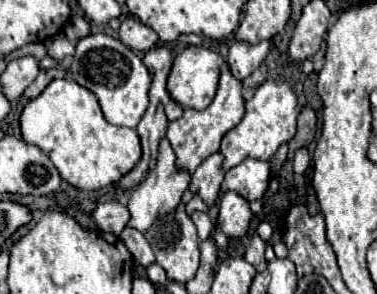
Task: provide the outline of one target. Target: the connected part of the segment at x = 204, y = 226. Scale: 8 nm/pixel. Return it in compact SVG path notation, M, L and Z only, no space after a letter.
M195 211L195 213L191 215L191 219L193 219L193 223L197 225L199 239L207 239L207 237L211 235L211 229L213 229L213 223L211 223L209 215L203 213L203 211Z

